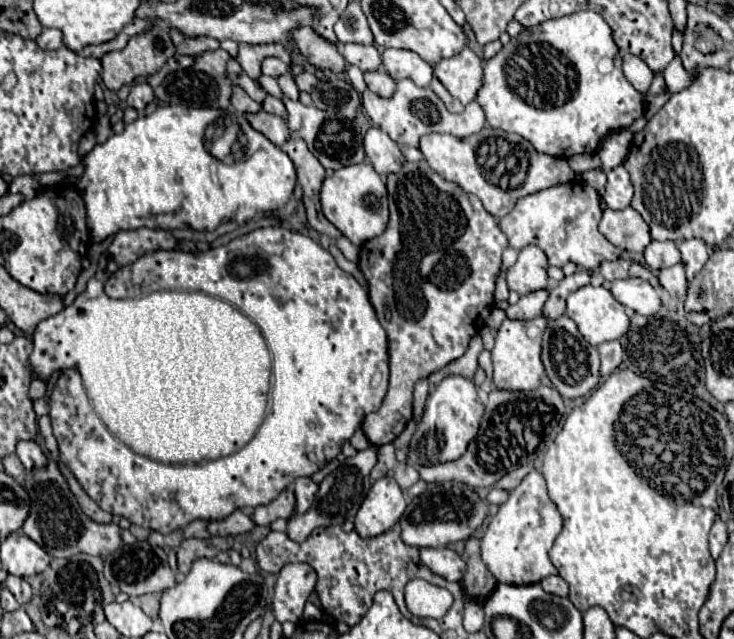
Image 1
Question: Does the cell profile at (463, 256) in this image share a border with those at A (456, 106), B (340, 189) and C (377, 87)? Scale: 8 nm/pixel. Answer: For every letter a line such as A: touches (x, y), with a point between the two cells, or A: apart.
A: apart
B: touches (388, 214)
C: apart

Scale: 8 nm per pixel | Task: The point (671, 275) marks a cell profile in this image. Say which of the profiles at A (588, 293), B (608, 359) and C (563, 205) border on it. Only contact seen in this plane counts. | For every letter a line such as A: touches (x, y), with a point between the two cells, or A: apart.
A: apart
B: apart
C: apart

